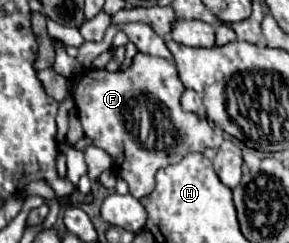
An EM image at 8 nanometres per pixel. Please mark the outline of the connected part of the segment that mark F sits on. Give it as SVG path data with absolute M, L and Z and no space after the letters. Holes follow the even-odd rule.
M141 51L125 71L89 69L77 77L73 99L85 137L113 159L115 175L129 185L129 193L137 199L151 195L155 173L161 167L179 163L189 153L203 153L213 147L213 129L207 119L183 111L183 91L185 87L171 61ZM159 137L165 141L165 149L157 145Z

